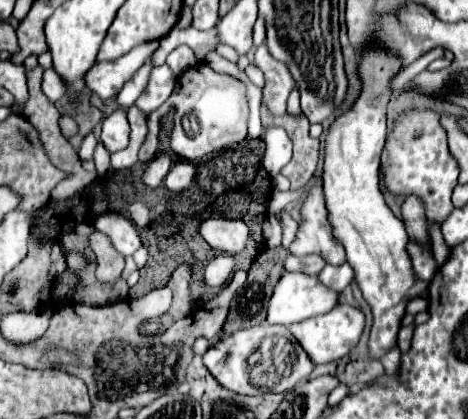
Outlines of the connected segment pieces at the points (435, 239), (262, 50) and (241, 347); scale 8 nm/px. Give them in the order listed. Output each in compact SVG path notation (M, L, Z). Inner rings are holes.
M435 223L431 226L430 234L432 240L433 255L436 262L438 263L438 266L440 267L448 259L450 249L444 241L439 224Z
M262 44L256 48L254 64L264 74L264 90L262 90L262 104L272 114L286 114L286 100L290 92L296 88L296 80L292 78L288 66L284 62L272 58L268 46Z
M260 324L220 338L216 344L208 348L208 352L202 356L202 362L206 370L212 374L212 378L220 382L220 386L236 394L248 394L248 396L268 392L272 394L288 392L292 386L304 382L314 368L312 360L292 338L288 328L268 324ZM262 342L264 342L264 354L260 350Z

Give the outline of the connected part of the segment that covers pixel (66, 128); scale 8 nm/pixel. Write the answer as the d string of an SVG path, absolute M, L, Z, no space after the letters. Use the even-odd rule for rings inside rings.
M60 116L60 132L64 134L64 138L72 138L76 132L78 132L78 124L70 118L70 116Z

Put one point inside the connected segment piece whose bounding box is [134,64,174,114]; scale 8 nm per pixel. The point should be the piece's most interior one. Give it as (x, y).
(161, 83)

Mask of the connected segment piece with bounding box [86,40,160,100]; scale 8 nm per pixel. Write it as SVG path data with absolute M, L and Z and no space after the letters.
M158 40L144 42L118 60L96 62L86 74L86 88L96 92L104 100L114 98L120 92L120 88L134 76L134 72L156 52L158 46Z

